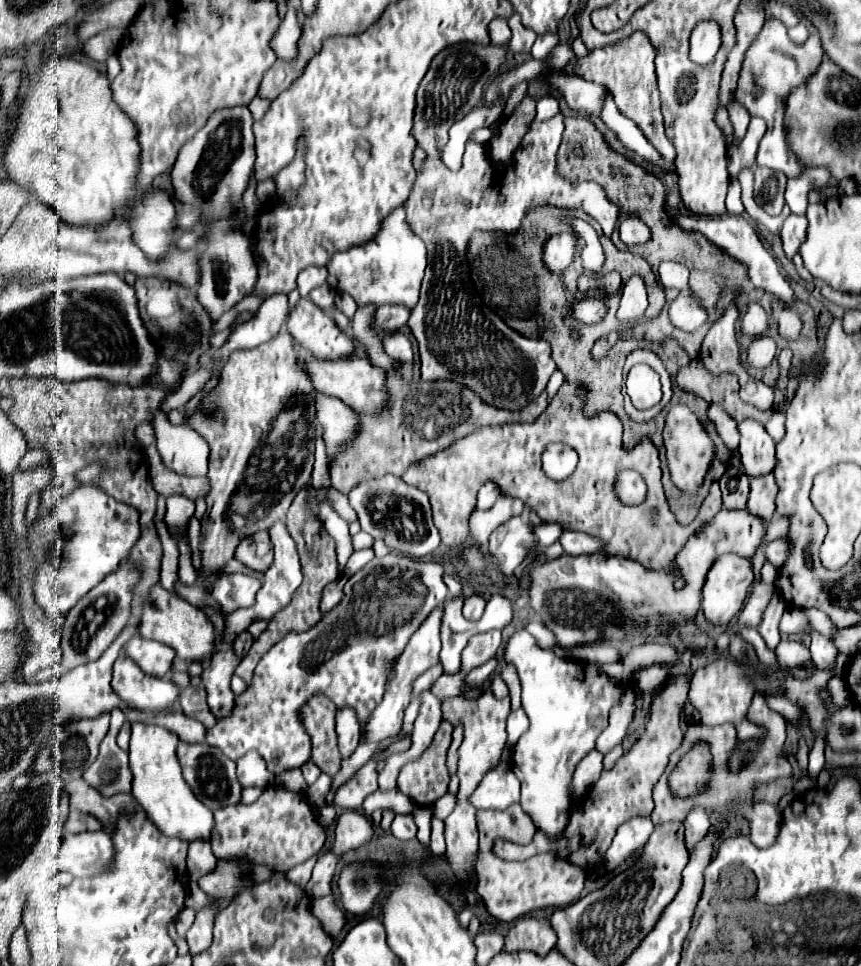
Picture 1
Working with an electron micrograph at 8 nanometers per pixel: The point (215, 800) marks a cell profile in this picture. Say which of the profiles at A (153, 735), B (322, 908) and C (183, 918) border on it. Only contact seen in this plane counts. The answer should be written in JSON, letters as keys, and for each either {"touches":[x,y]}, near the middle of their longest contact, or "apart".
{"A":{"touches":[186,781]},"B":"apart","C":"apart"}

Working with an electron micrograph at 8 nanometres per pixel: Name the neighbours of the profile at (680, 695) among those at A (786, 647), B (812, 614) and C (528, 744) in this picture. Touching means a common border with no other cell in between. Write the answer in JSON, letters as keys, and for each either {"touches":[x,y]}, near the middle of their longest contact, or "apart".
{"A":"apart","B":"apart","C":{"touches":[561,832]}}

